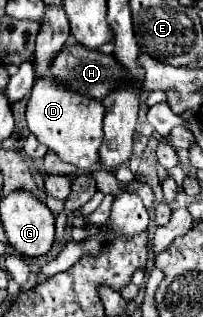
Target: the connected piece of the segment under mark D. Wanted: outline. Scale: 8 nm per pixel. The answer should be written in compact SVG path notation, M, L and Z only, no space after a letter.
M38 78L34 82L26 106L28 128L38 138L38 142L54 150L62 162L82 168L82 152L92 152L92 148L96 148L92 144L96 144L96 136L100 136L102 132L102 118L104 118L102 102L96 102L94 98L82 98L82 94L72 94L58 86L52 78Z

